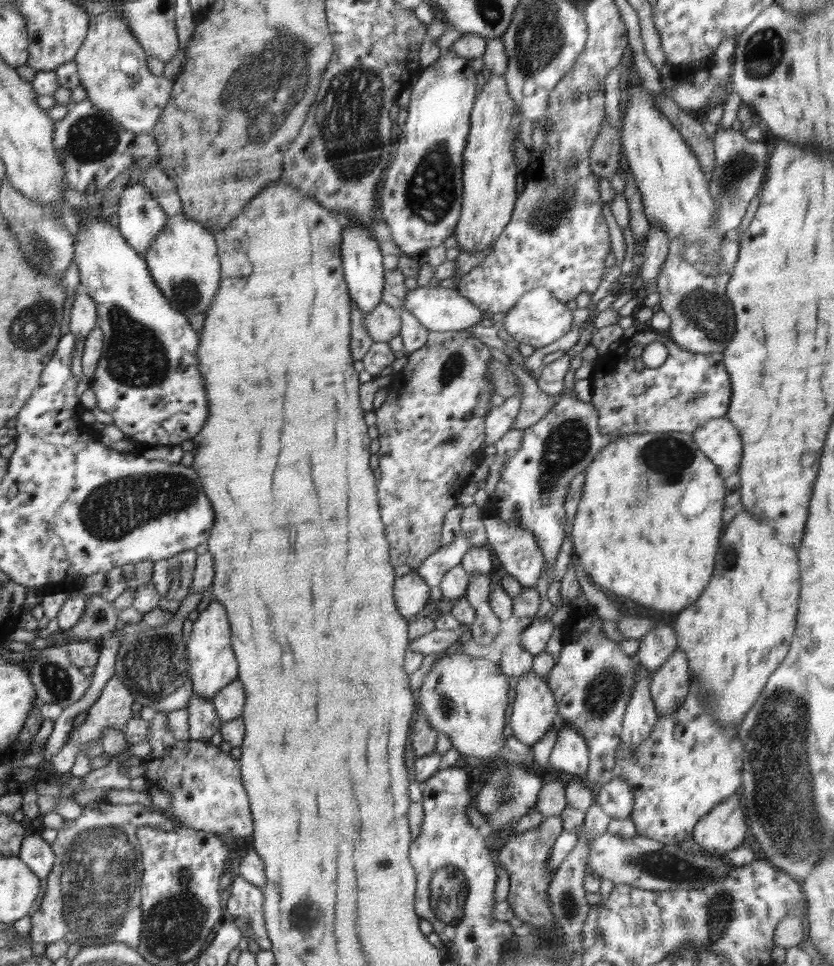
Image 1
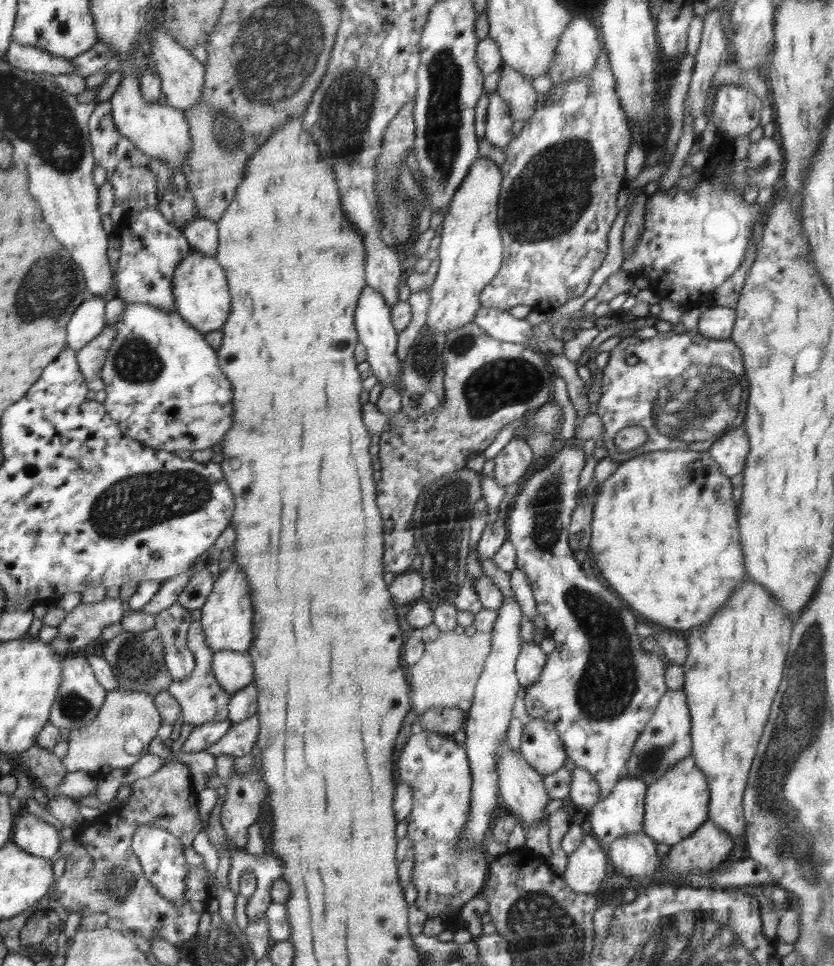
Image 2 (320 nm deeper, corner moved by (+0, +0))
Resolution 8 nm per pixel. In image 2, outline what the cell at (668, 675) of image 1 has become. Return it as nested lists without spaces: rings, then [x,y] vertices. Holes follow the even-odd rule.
[[[667,690],[659,700],[650,723],[636,739],[626,761],[624,775],[641,778],[648,787],[691,754],[691,744],[691,719],[685,692]]]

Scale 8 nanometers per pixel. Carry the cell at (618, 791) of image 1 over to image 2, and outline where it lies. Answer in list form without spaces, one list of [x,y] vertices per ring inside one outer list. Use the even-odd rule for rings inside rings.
[[[623,775],[616,783],[613,791],[606,798],[603,798],[602,802],[596,803],[592,811],[585,816],[590,833],[606,847],[616,841],[617,838],[643,832],[646,791],[646,783],[641,778]]]

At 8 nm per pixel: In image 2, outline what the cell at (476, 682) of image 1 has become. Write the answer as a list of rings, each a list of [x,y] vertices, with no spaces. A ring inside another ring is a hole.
[[[506,740],[497,748],[499,761],[497,762],[497,773],[499,776],[499,796],[502,804],[507,806],[511,814],[516,814],[521,818],[521,823],[525,827],[538,824],[541,820],[547,819],[544,815],[544,808],[550,802],[547,790],[543,785],[543,776],[530,766],[520,752],[514,753],[512,747]]]

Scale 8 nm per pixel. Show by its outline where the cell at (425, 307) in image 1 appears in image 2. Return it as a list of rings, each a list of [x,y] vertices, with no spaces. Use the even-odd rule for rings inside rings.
[[[481,306],[472,323],[502,342],[526,344],[534,336],[533,326],[526,319],[516,318],[509,311],[493,306]]]

